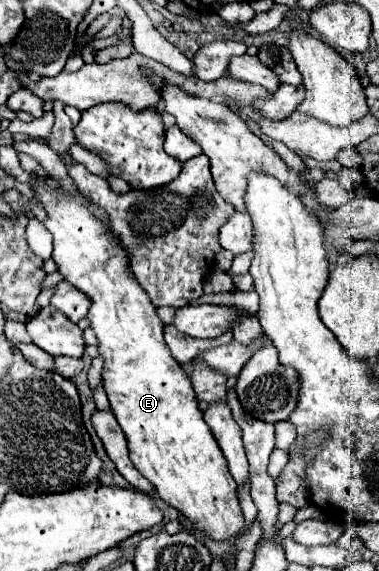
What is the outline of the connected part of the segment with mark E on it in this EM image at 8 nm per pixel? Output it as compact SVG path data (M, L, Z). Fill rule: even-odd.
M31 182L31 186L47 210L45 228L53 234L53 260L59 264L59 272L67 282L83 290L93 300L87 318L91 320L91 328L97 334L99 354L105 358L103 384L111 410L127 438L129 458L133 460L135 468L153 484L157 496L189 518L193 528L205 532L211 540L229 540L239 536L239 532L245 528L245 518L237 498L237 484L227 470L227 460L223 458L219 444L215 442L209 426L203 422L191 380L187 380L187 374L183 374L181 364L171 356L163 340L163 322L157 318L155 306L151 304L147 292L137 284L137 278L129 268L127 254L115 244L115 240L107 240L105 226L89 212L83 202L83 194L67 198L61 188L59 196L55 196L51 188L45 188L39 182Z

